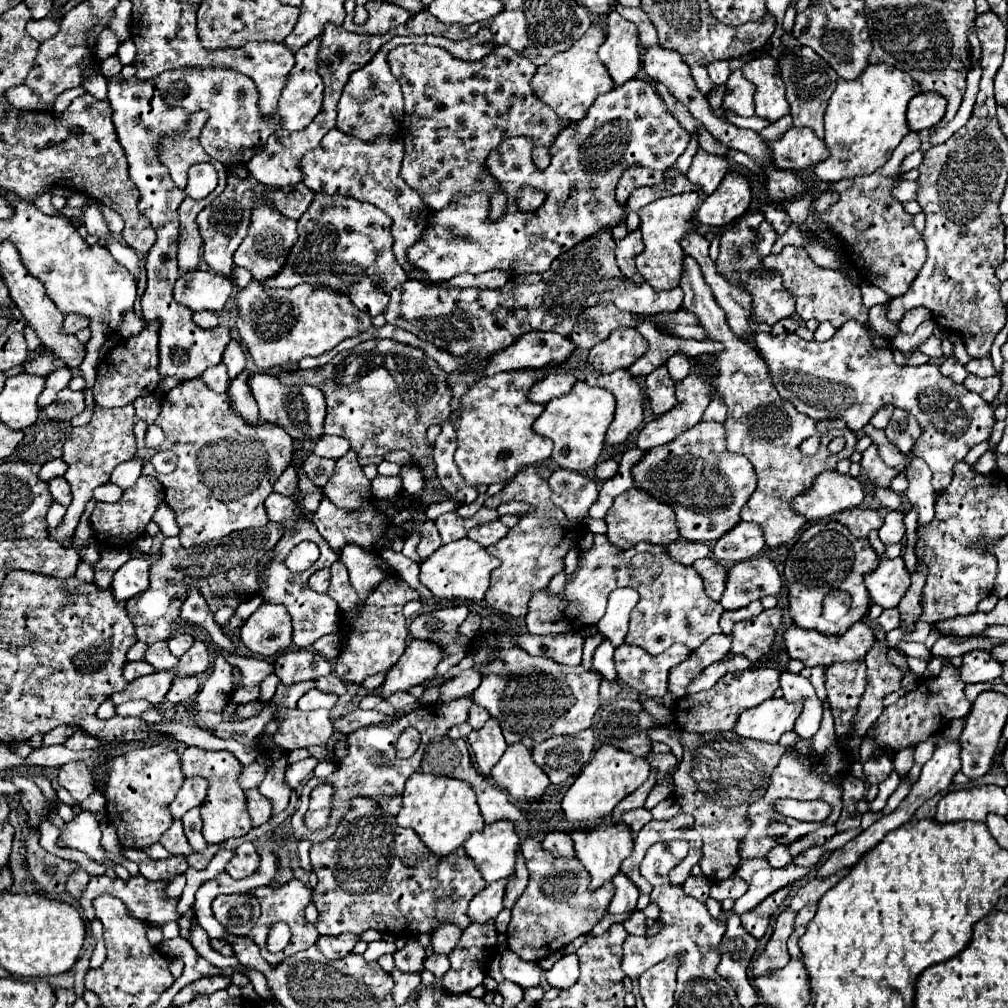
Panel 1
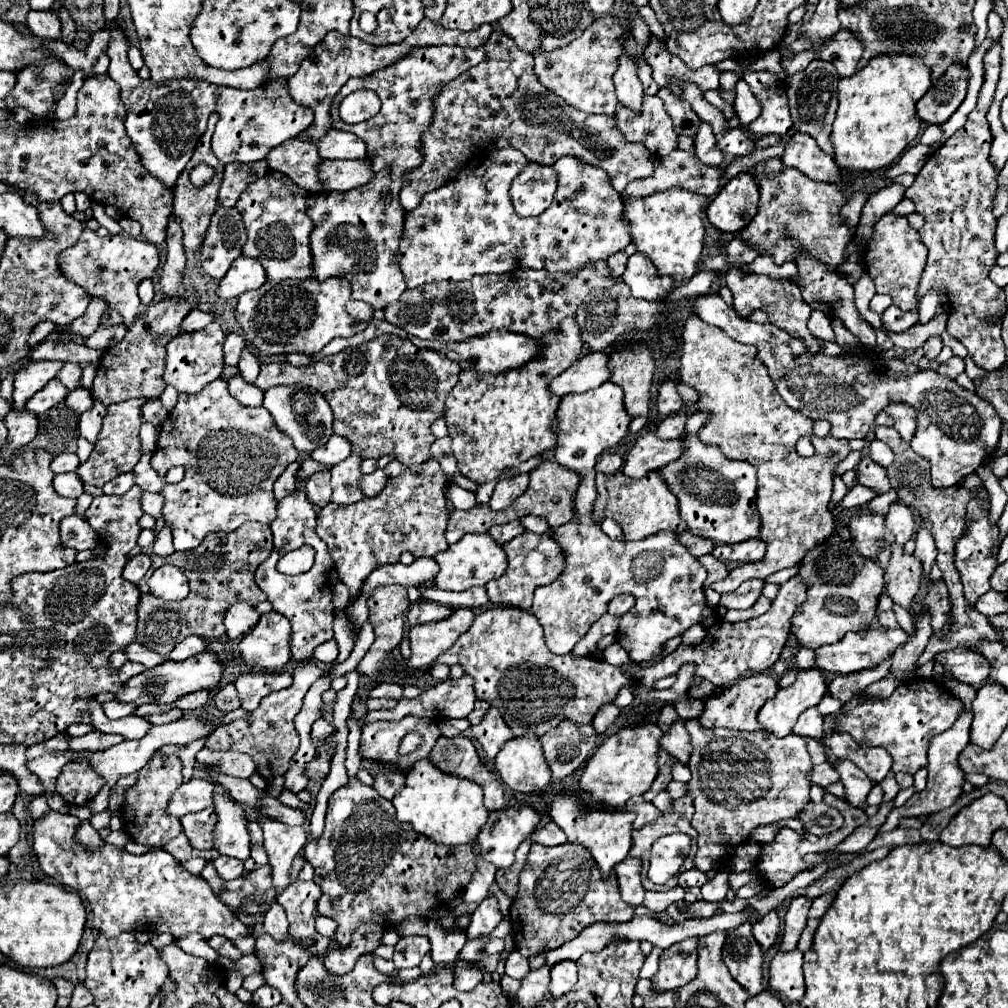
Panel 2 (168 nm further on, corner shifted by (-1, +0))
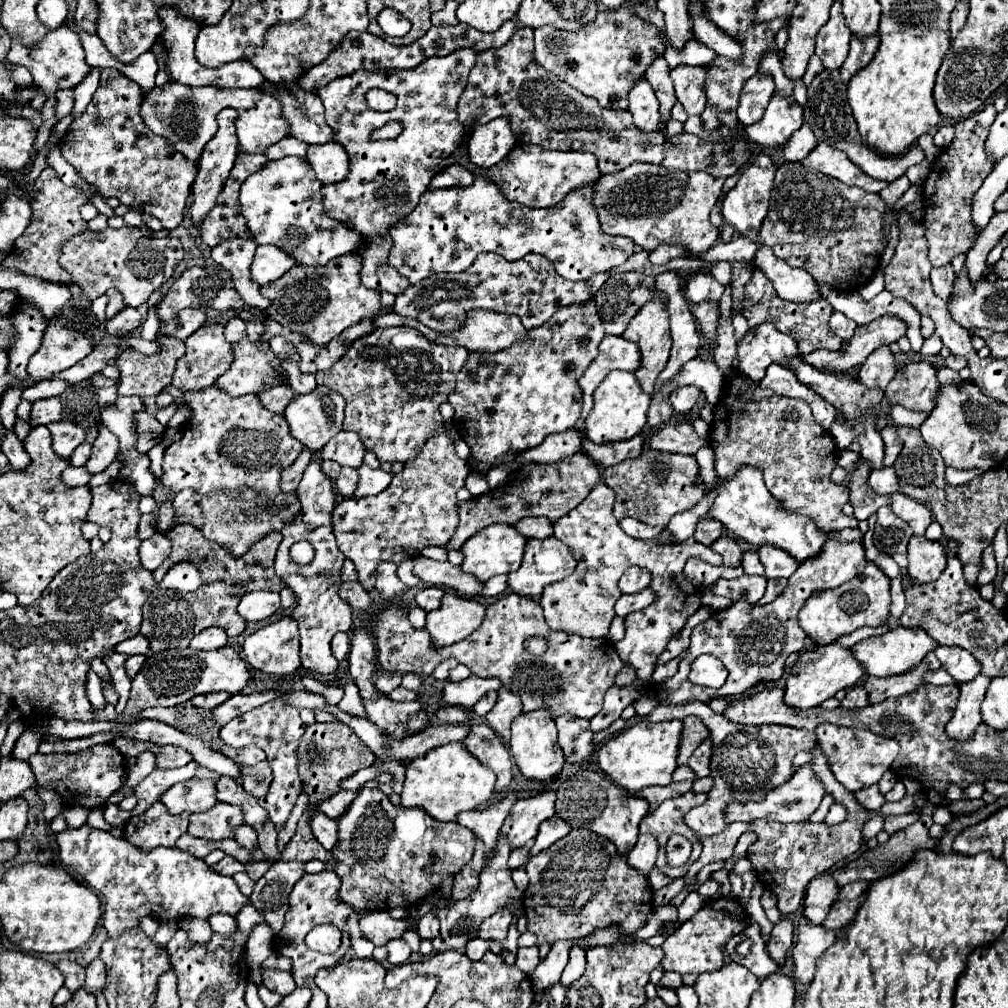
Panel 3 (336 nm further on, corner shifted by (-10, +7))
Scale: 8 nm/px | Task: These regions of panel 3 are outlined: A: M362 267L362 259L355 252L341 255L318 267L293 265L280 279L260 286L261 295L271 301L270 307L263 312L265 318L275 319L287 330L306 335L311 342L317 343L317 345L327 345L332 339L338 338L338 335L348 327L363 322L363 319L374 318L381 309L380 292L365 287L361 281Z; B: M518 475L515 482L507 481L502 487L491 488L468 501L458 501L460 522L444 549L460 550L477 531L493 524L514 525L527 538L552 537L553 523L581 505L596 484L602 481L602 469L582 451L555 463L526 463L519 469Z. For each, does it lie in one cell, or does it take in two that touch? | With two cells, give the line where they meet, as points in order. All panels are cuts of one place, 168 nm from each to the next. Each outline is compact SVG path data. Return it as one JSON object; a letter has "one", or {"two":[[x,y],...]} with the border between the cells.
{"A":"one","B":{"two":[[552,523],[546,517],[525,516],[513,524]]}}

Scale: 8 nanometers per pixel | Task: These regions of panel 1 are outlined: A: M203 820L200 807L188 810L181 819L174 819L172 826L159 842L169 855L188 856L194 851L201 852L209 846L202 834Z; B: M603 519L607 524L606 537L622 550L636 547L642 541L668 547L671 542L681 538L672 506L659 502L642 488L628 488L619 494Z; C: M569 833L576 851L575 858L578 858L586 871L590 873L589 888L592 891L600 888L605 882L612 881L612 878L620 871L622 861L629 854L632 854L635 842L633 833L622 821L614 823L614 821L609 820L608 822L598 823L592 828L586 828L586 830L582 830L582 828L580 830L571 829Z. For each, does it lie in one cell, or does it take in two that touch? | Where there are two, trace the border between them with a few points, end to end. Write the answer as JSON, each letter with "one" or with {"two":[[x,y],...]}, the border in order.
{"A":{"two":[[181,819],[187,842],[195,850]]},"B":"one","C":"one"}

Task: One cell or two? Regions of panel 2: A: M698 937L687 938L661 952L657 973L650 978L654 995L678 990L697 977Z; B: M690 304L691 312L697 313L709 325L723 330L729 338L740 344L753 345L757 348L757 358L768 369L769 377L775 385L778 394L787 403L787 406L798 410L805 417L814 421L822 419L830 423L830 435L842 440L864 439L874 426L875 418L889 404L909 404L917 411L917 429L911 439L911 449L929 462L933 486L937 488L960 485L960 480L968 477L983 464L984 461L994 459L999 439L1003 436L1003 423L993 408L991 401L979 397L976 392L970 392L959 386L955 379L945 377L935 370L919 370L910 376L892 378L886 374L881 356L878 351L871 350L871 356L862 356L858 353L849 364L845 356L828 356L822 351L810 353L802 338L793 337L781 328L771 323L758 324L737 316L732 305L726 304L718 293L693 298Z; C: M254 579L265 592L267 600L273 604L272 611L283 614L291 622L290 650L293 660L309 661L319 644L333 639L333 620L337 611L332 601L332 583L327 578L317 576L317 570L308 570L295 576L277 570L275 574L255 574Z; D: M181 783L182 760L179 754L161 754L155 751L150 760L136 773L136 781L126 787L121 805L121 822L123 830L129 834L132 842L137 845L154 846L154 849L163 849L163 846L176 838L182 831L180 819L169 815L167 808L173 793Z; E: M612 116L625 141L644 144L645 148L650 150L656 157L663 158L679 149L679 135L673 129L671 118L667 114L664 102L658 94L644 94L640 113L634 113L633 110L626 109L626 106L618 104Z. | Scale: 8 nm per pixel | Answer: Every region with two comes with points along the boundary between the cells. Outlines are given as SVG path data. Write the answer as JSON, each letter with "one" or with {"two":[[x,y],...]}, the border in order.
{"A":"one","B":"one","C":"one","D":"one","E":"one"}

